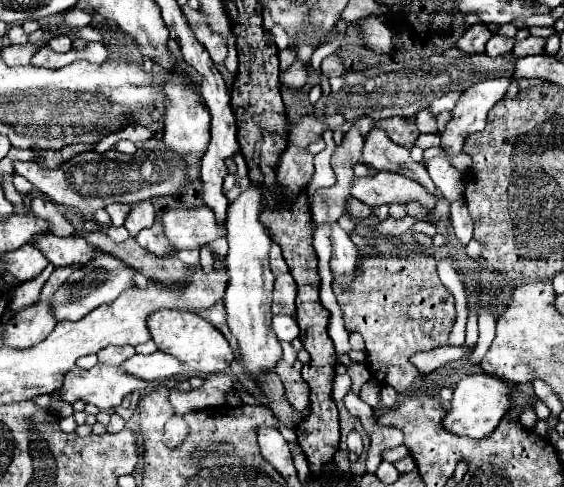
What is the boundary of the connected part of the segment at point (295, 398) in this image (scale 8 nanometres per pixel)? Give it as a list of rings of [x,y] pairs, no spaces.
[[[287,361],[279,363],[275,367],[275,371],[285,385],[285,395],[287,395],[287,401],[291,403],[291,407],[295,411],[307,411],[309,403],[311,403],[309,401],[309,387],[307,387],[305,379],[301,377],[301,373],[295,371]]]

